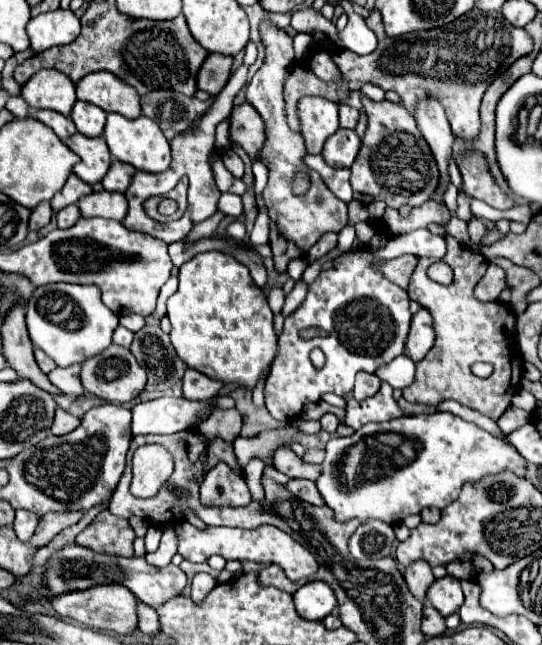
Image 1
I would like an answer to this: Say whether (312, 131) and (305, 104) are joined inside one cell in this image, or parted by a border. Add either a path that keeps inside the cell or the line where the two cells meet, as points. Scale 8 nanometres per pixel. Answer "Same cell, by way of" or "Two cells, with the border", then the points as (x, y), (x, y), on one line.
Same cell, by way of (308, 118)

